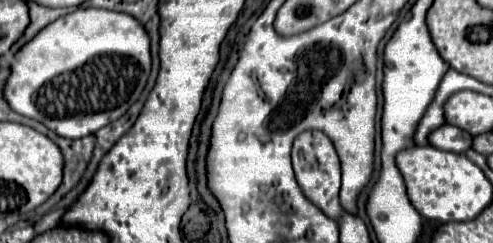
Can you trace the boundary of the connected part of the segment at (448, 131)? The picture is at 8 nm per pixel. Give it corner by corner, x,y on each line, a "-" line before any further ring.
443,124
443,126
439,126
437,130
431,132
429,144
433,144
439,150
465,152
467,148
471,148
471,136
467,132
463,132
461,128
457,128
457,126

